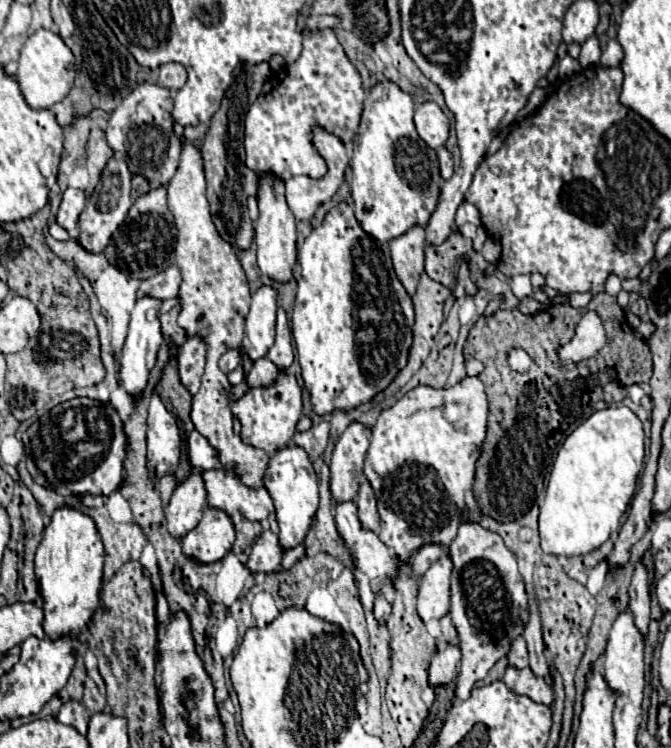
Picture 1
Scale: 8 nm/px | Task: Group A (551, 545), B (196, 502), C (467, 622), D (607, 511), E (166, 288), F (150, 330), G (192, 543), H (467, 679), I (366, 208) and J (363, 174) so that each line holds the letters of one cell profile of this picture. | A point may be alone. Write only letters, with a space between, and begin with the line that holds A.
A D
B
C H
E
F
G
I J

